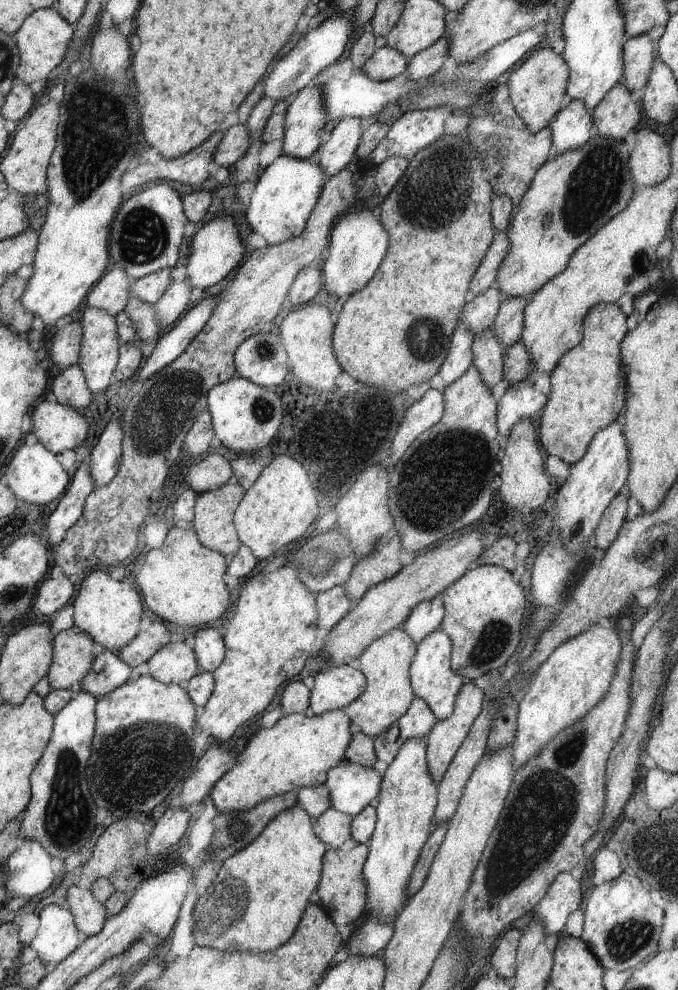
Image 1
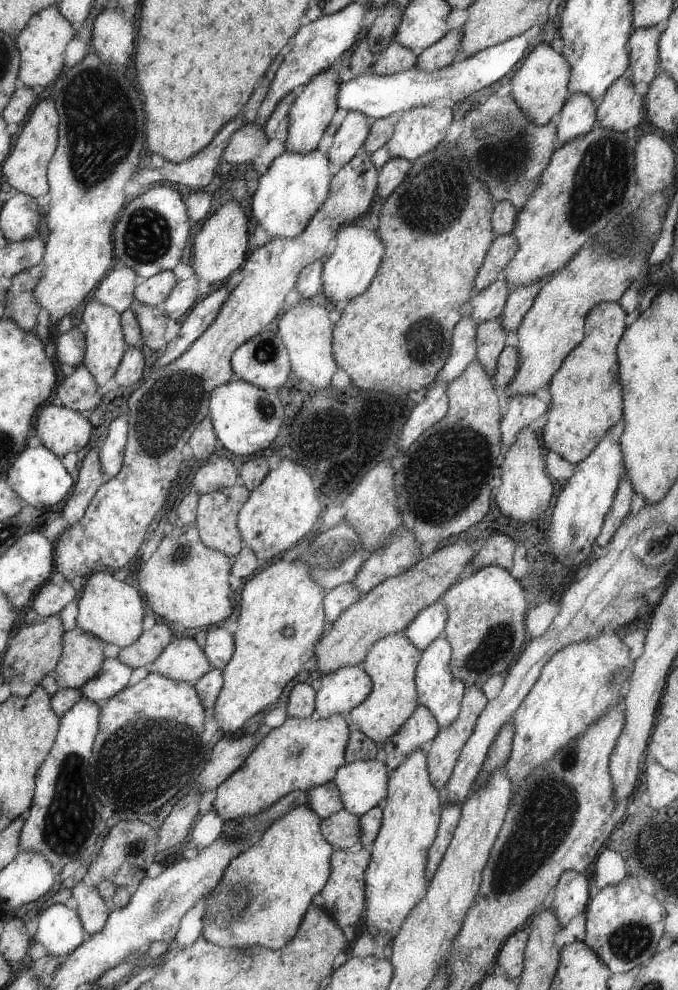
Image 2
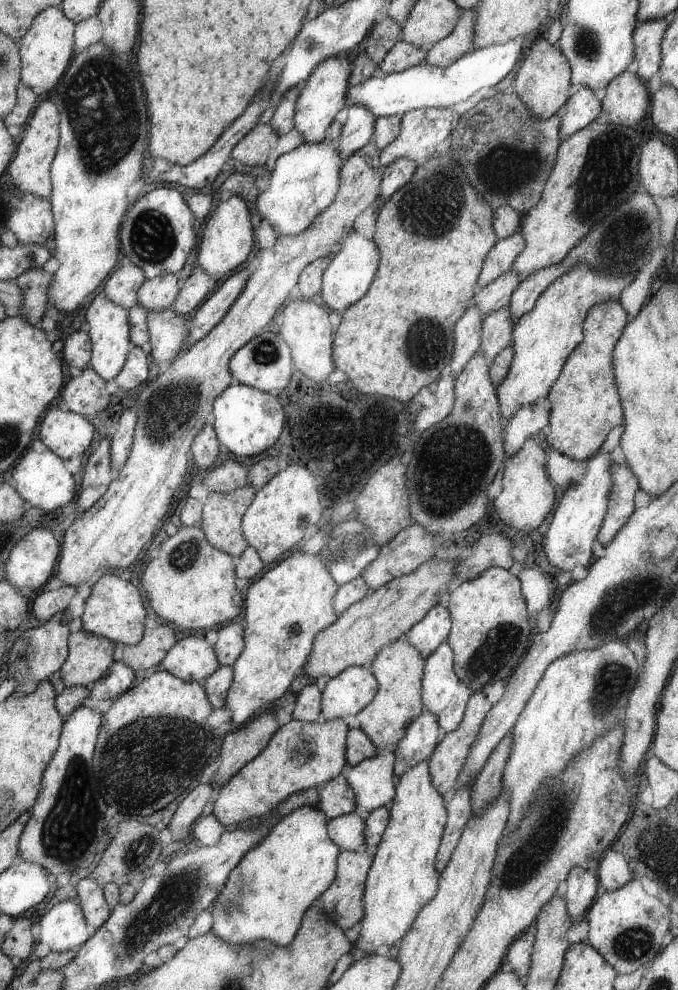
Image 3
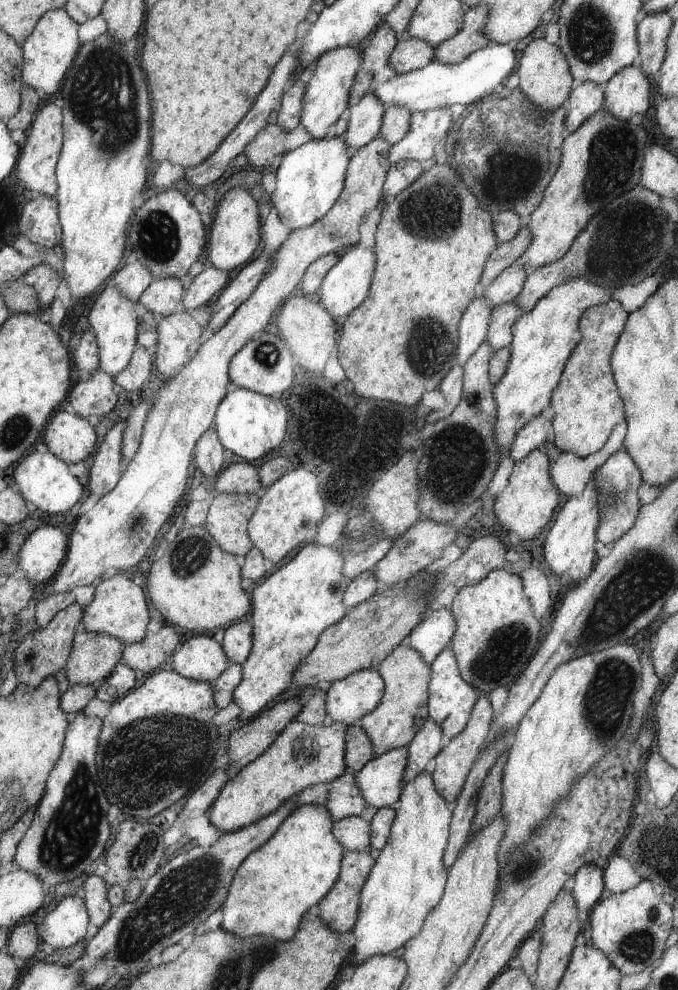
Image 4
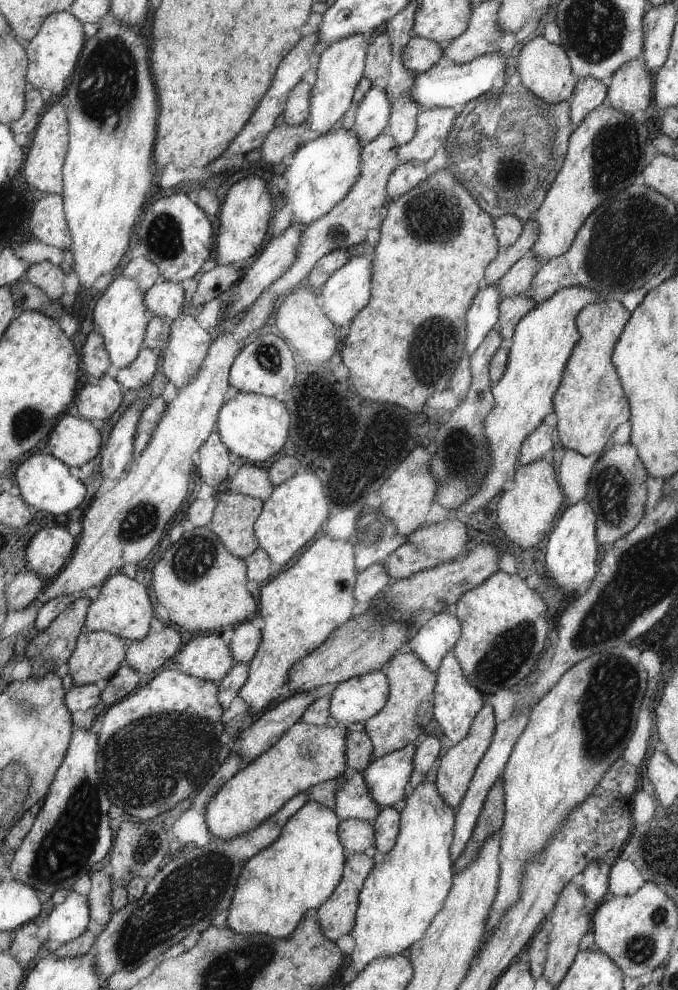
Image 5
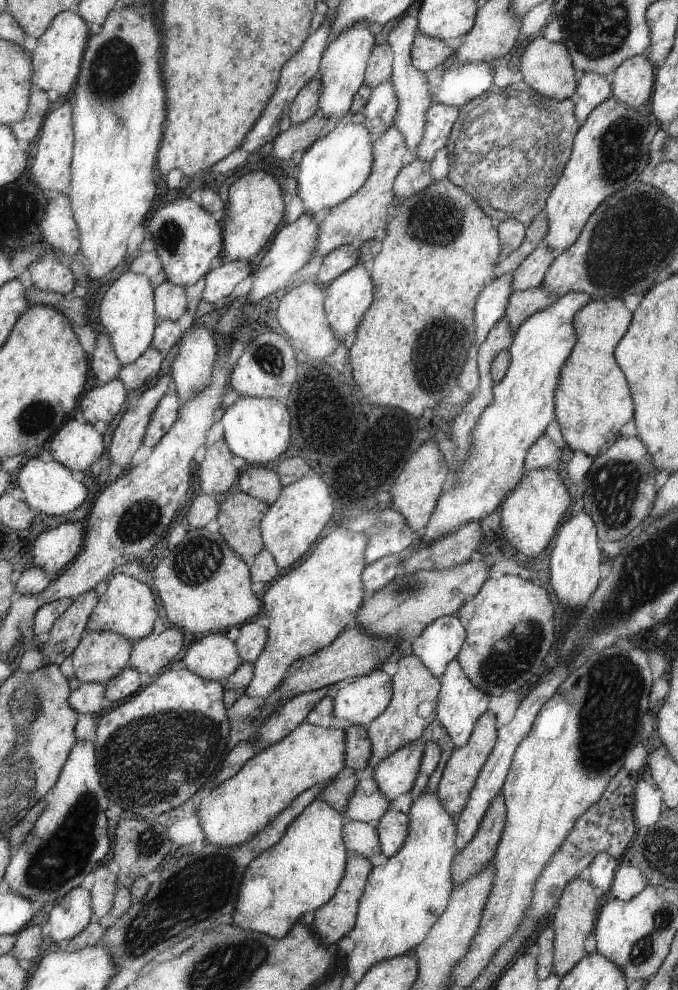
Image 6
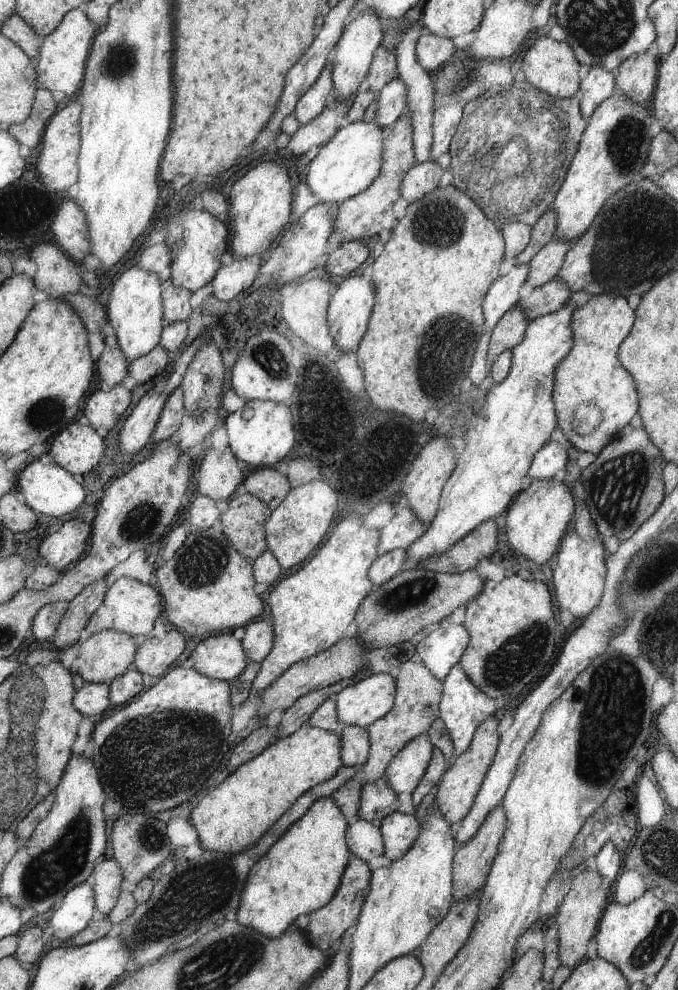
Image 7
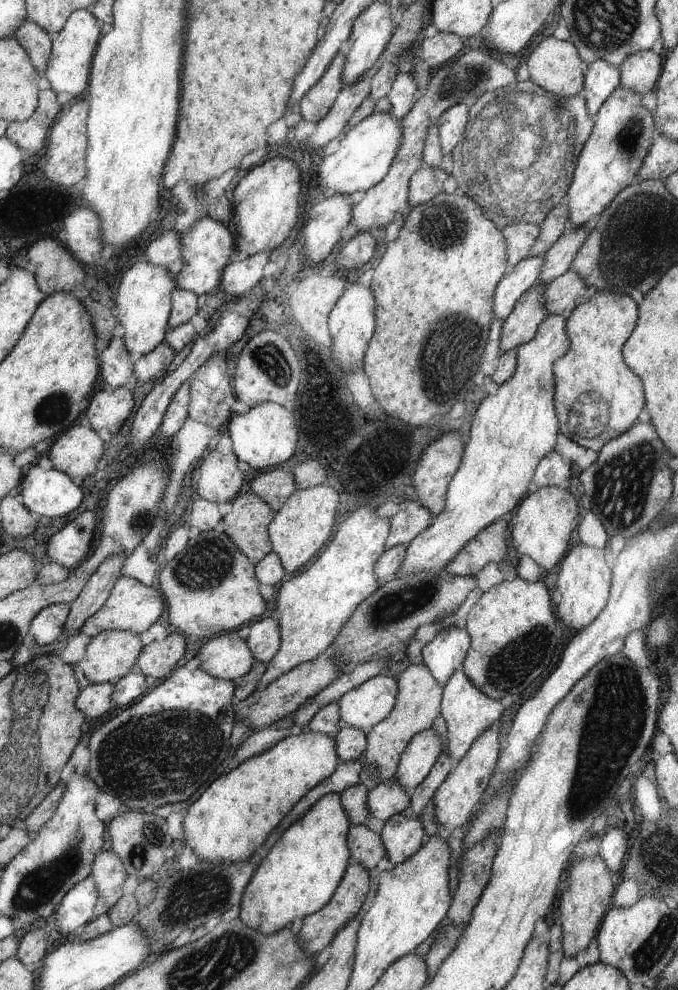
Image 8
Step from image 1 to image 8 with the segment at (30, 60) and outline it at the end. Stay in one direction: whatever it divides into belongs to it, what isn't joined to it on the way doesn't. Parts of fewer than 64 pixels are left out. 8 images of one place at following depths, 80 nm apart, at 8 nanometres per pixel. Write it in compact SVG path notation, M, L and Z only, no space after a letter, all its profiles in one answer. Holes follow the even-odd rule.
M90 8L79 9L66 20L61 32L51 36L52 47L48 68L44 70L43 84L56 93L68 93L77 97L86 94L89 88L90 64L93 64L94 52L97 51L98 40L102 36L100 21Z

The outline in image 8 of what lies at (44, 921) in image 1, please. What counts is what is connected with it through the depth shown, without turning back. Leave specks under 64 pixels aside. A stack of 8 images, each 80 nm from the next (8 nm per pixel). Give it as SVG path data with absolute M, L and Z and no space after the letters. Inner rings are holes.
M89 875L66 893L58 911L54 912L56 924L62 926L62 934L70 934L76 928L80 930L82 924L86 925L92 920L94 906L98 900L97 884Z

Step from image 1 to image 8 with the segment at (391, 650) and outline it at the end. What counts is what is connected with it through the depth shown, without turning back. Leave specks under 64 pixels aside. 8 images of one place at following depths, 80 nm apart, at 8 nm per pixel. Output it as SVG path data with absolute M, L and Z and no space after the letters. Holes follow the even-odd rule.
M411 664L398 675L397 707L368 733L367 750L361 757L364 770L359 782L369 790L397 775L398 760L401 760L405 749L417 735L431 728L434 720L441 715L445 688L425 665Z

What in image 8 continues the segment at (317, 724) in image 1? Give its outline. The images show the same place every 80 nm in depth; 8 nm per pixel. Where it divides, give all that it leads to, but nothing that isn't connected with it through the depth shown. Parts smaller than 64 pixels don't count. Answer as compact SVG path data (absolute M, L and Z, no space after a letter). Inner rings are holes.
M349 725L342 728L335 738L306 728L296 736L280 740L273 748L244 760L238 768L234 768L226 776L220 776L218 780L214 780L214 784L210 784L210 787L202 792L202 796L192 802L183 822L188 840L185 846L192 848L197 858L208 860L208 862L248 861L254 852L271 840L272 833L277 831L282 820L285 820L285 817L311 790L329 779L337 771L341 762L361 760L366 750L367 735L362 730Z

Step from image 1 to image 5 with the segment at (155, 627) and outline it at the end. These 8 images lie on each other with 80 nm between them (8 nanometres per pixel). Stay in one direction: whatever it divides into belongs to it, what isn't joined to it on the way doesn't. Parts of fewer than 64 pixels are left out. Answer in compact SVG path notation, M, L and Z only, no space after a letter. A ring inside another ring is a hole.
M187 528L190 532L184 529L180 540L168 542L168 546L172 546L153 568L150 586L167 614L167 622L178 624L189 632L214 633L216 628L234 626L252 618L258 612L259 604L246 588L248 580L244 559L236 558L213 530ZM165 626L162 632L150 632L141 641L131 641L126 662L148 676L160 670L183 647L182 636L176 628Z

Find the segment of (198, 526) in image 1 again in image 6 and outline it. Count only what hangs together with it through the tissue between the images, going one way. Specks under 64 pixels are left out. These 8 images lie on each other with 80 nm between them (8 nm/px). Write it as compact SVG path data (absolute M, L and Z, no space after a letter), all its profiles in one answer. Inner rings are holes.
M240 493L226 497L220 502L219 507L218 533L238 556L252 565L254 558L265 549L261 521L265 519L266 512L269 512L269 506L264 501Z

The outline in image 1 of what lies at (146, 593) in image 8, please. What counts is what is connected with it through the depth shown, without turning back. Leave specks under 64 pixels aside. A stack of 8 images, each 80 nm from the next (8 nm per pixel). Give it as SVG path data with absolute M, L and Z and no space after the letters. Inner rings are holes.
M95 570L82 579L81 588L73 604L74 624L108 651L118 653L121 648L136 639L140 632L140 620L144 612L142 599L134 586L116 582L110 578L108 572Z

